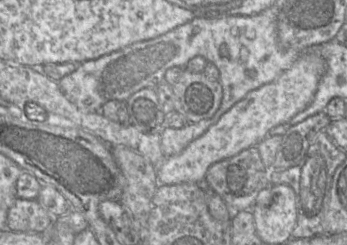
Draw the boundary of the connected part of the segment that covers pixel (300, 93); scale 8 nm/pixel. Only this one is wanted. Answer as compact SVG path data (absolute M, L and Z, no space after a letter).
M307 51L274 81L252 90L234 104L204 134L196 138L179 154L165 157L155 167L159 185L198 183L204 185L207 170L221 160L231 158L243 150L256 147L268 132L288 122L303 111L314 99L318 83L326 71L325 60Z

